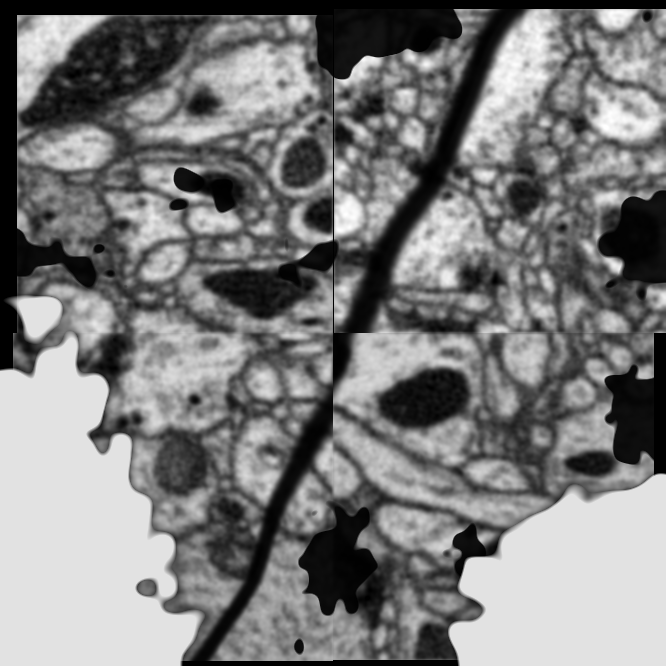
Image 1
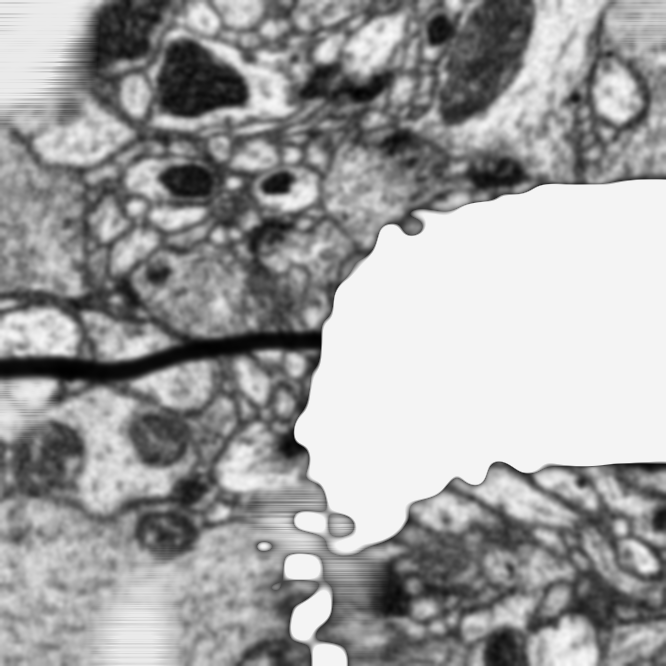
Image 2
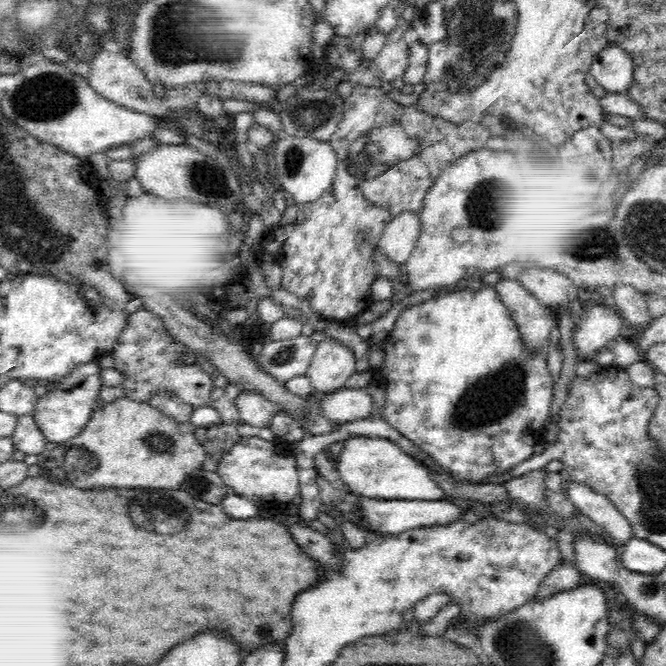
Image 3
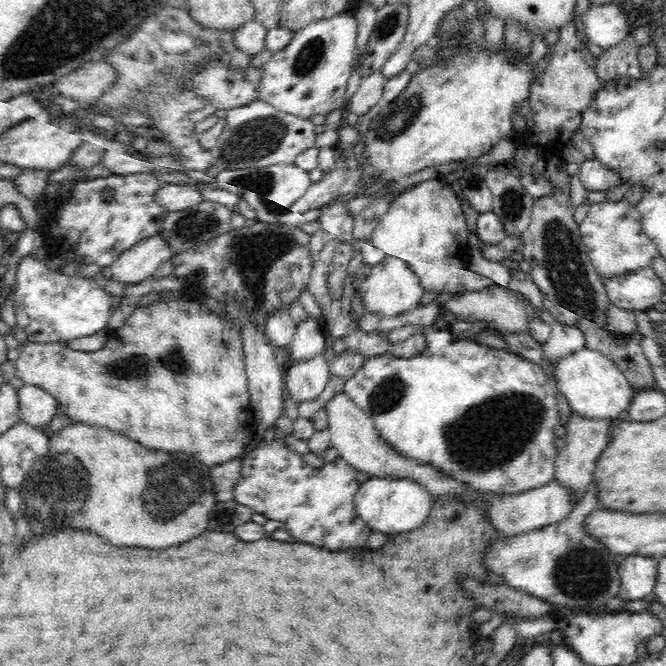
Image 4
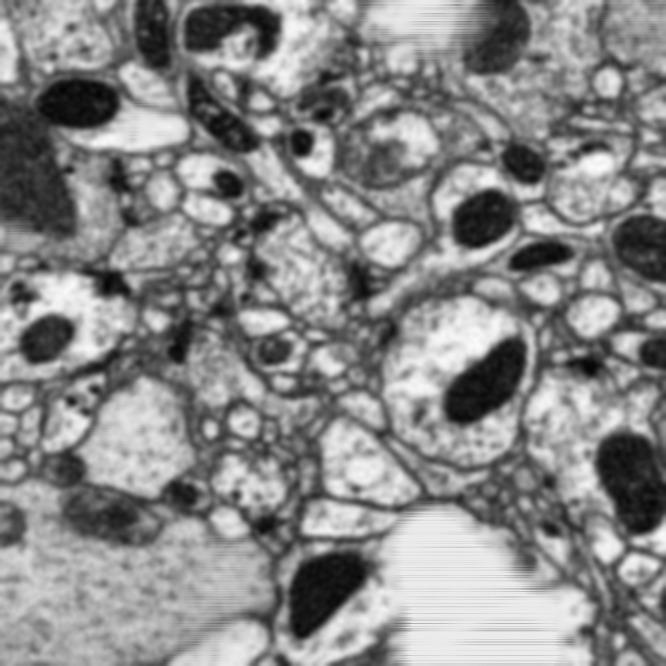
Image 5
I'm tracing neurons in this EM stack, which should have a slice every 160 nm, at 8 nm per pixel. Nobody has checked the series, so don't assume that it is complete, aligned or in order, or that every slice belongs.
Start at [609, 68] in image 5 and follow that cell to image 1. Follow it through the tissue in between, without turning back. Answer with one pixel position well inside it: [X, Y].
[632, 117]

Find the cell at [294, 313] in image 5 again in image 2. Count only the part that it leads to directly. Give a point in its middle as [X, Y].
[320, 252]

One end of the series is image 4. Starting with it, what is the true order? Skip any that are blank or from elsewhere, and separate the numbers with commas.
4, 1, 2, 3, 5

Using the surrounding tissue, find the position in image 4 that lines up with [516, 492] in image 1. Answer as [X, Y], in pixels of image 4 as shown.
[590, 505]

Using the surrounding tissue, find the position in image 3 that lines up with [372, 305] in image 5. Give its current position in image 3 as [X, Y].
[388, 296]

